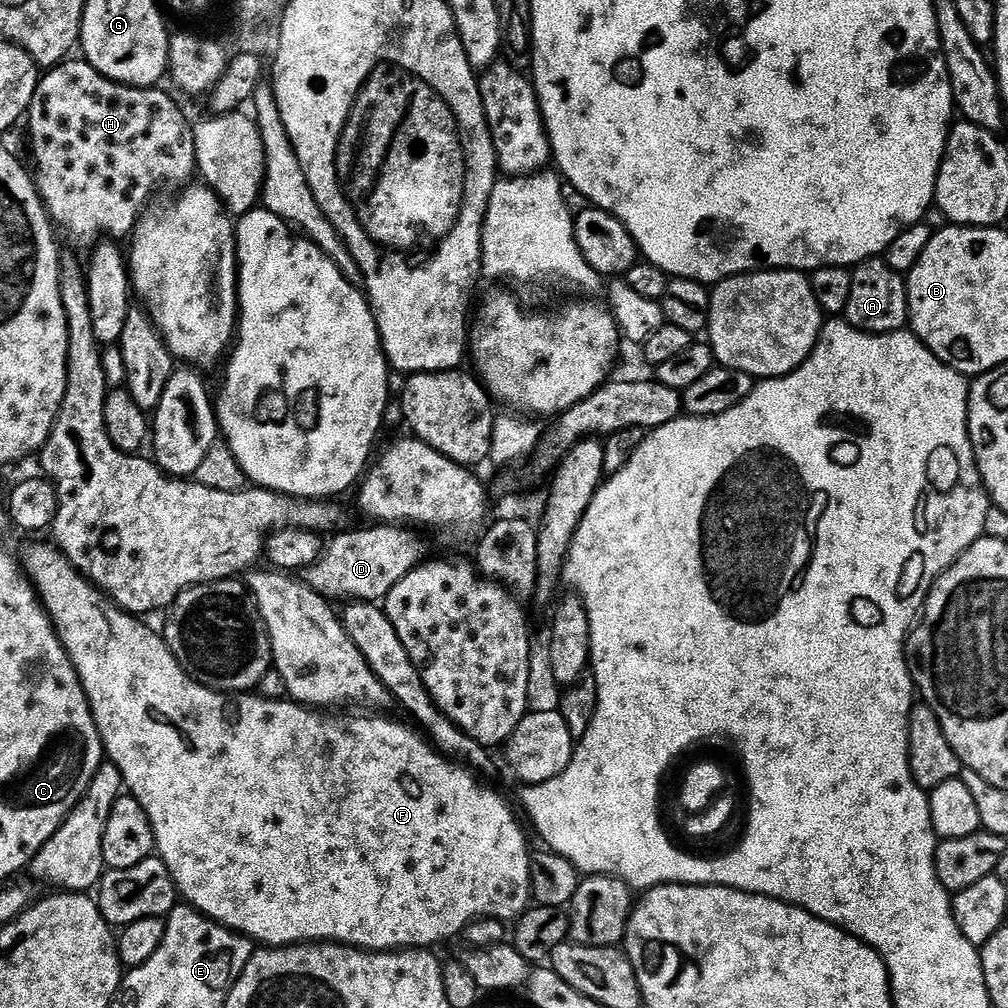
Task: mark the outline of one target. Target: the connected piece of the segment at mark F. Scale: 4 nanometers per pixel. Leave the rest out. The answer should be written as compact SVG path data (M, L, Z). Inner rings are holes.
M51 543L33 546L28 564L26 560L26 572L86 690L92 717L104 743L104 755L122 774L125 789L140 803L142 810L146 810L146 818L150 818L150 826L154 830L158 858L170 870L179 899L188 907L196 909L223 928L239 932L241 936L247 936L257 945L269 949L327 942L366 952L432 950L435 944L454 939L459 932L467 930L468 924L483 916L516 922L528 912L534 900L534 856L528 853L528 836L519 818L494 789L479 784L484 782L478 779L475 771L441 754L424 736L425 741L415 732L415 727L407 728L396 720L383 720L380 714L372 714L372 717L331 716L331 711L305 707L288 698L266 700L260 694L240 694L229 698L225 693L199 684L188 675L159 631L147 628L143 619L109 600Z

